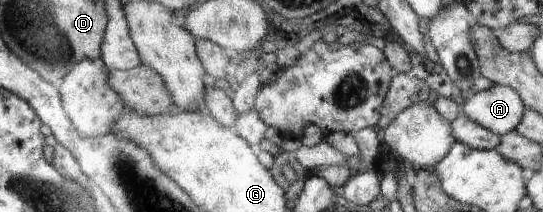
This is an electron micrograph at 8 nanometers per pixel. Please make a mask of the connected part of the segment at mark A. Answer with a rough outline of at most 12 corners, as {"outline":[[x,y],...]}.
{"outline":[[502,84],[459,101],[467,119],[499,136],[527,111]]}

